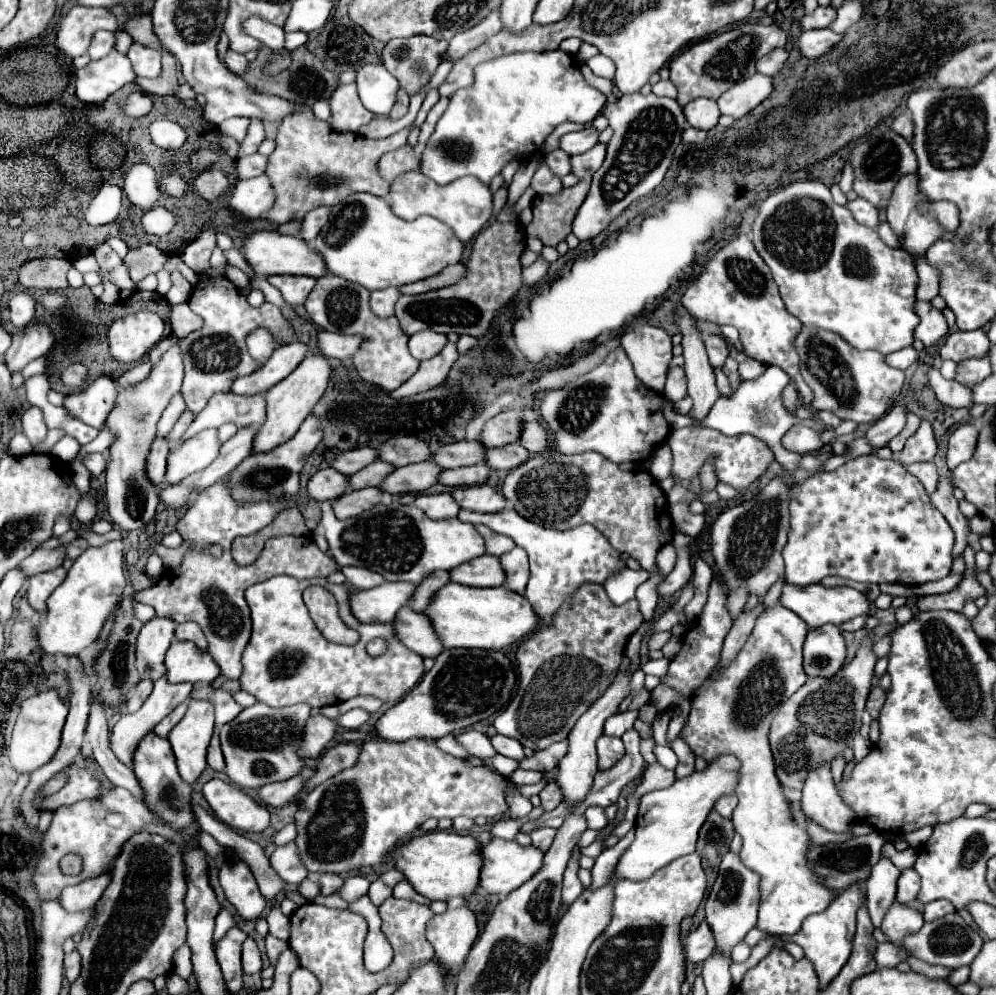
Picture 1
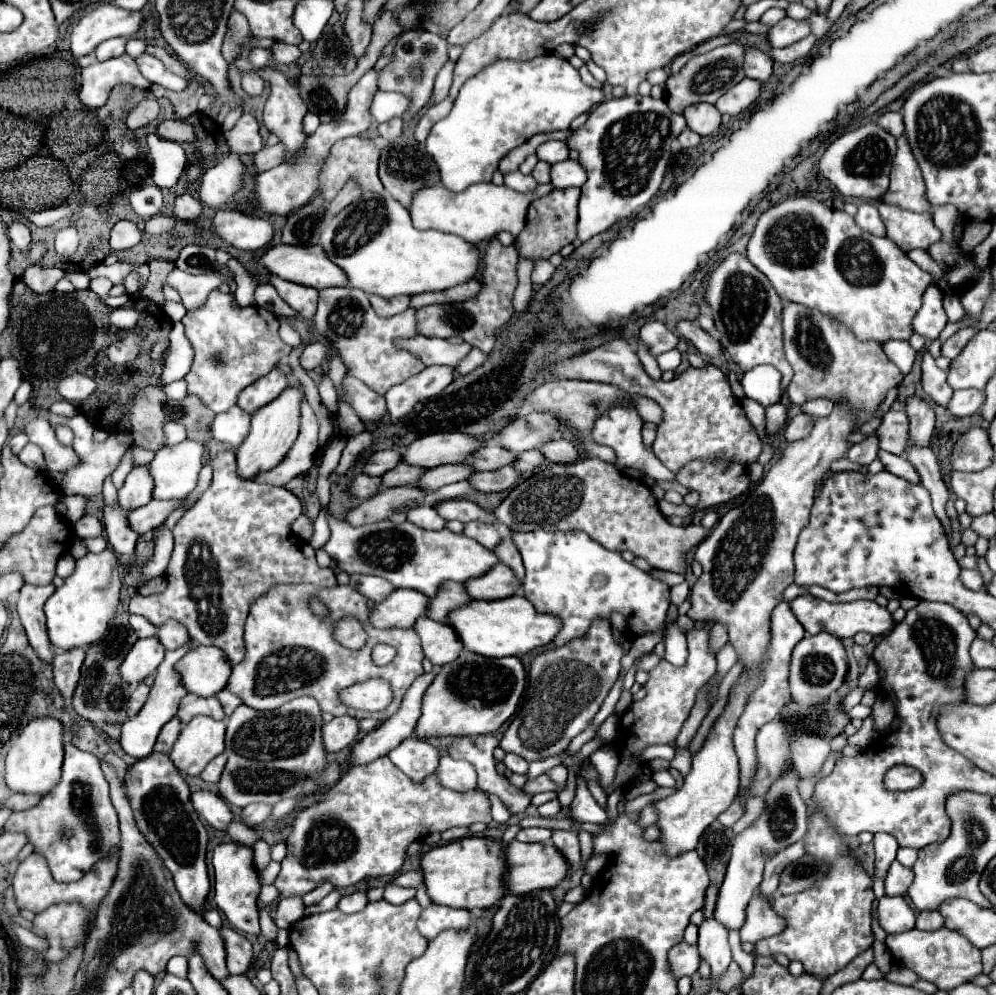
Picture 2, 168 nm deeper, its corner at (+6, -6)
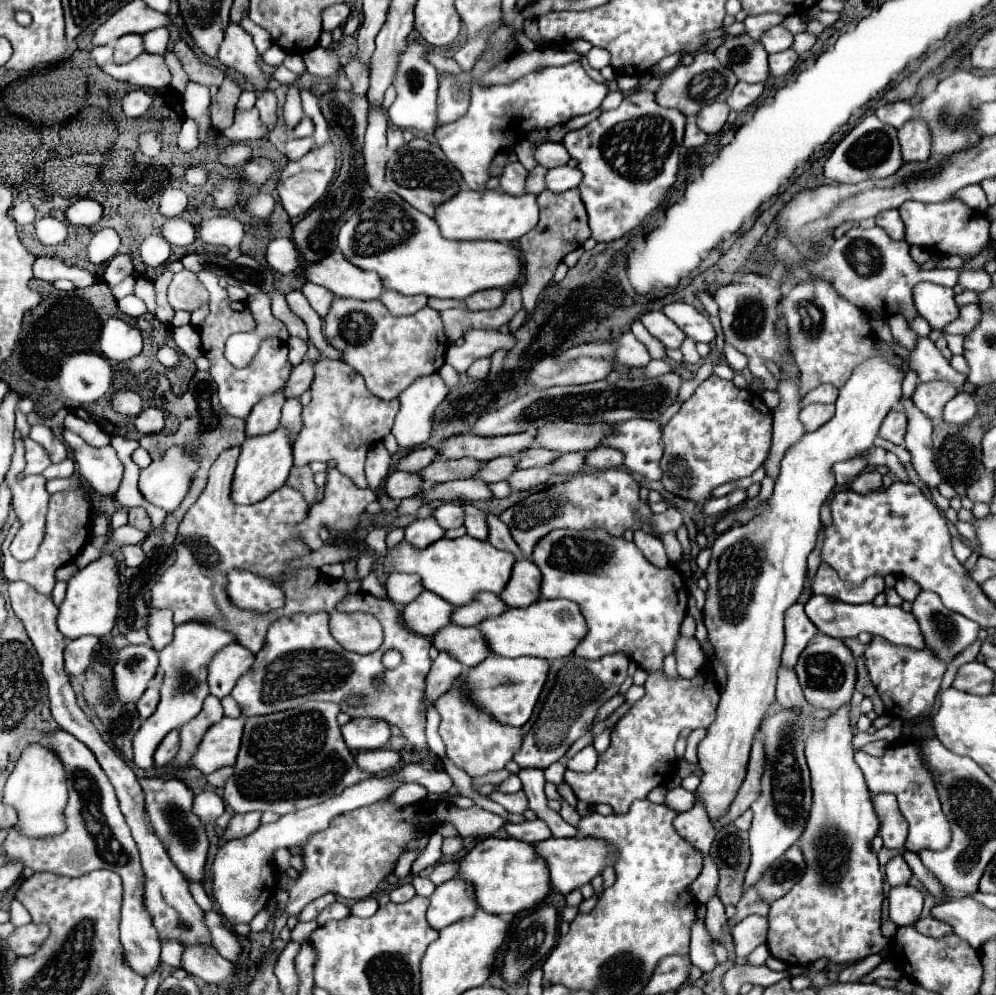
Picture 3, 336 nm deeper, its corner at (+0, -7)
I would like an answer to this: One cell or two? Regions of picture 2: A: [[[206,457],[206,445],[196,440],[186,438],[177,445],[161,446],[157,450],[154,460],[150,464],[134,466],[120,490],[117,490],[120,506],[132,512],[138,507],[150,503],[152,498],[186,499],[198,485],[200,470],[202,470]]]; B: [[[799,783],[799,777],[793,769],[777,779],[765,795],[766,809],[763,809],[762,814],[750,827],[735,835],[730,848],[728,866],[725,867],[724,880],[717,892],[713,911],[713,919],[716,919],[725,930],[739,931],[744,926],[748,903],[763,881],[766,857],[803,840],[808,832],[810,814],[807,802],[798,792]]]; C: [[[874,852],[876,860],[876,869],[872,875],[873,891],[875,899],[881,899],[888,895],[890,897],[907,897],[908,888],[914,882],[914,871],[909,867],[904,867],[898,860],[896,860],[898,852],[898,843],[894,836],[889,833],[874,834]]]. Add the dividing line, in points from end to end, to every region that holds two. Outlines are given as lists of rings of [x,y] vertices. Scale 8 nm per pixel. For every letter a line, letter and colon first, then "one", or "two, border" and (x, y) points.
A: two, border (149, 464), (149, 474), (153, 479), (153, 497)
B: one
C: two, border (895, 860), (886, 871), (884, 879), (885, 894)

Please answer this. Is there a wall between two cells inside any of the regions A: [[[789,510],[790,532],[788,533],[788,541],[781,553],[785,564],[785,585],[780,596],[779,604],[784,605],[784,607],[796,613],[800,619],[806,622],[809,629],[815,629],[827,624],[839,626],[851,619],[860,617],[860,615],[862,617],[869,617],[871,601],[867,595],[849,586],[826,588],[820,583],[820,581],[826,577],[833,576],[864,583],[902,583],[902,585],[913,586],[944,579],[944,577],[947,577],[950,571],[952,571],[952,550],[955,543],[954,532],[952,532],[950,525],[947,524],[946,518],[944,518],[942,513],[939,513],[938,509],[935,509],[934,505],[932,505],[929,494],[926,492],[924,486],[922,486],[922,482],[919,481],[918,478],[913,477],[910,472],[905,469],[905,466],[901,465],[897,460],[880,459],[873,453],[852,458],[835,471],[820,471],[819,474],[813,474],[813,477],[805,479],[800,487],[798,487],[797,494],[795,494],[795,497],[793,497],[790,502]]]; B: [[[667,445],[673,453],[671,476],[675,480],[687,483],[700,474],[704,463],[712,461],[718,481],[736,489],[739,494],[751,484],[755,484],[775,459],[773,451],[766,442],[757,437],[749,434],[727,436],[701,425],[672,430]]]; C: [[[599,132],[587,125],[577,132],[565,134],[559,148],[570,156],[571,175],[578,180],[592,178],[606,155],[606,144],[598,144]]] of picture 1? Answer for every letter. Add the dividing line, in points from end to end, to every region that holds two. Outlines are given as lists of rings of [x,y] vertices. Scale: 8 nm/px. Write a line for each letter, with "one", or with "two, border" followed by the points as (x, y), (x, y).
A: two, border (785, 583), (789, 582), (798, 585), (819, 583)
B: one
C: two, border (597, 144), (592, 148), (570, 156)

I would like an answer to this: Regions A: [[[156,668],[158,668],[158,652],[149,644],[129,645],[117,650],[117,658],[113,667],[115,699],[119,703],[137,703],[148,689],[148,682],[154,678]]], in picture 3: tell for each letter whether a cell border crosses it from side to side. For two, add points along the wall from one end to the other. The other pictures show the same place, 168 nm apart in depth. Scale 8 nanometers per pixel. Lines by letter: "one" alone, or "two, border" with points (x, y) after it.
A: one

